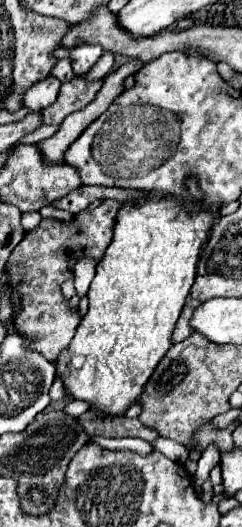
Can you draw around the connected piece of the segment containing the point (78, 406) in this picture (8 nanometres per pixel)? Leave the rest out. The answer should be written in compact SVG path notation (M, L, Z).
M74 400L65 406L63 411L65 414L69 414L75 417L79 417L81 414L89 410L90 404L84 401Z

